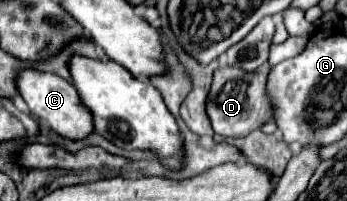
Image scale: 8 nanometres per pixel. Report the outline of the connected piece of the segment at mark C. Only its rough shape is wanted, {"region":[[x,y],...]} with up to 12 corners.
{"region":[[25,69],[29,111],[61,137],[95,133],[91,111],[59,75]]}

